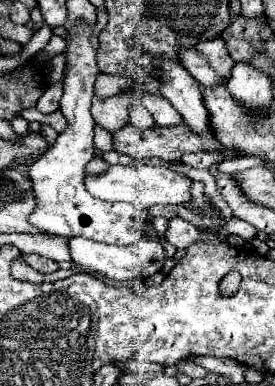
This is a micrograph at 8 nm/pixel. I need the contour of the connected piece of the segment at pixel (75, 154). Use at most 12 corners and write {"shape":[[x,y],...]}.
{"shape":[[92,29],[68,33],[68,125],[30,167],[28,221],[48,237],[132,245],[144,211],[94,199]]}

